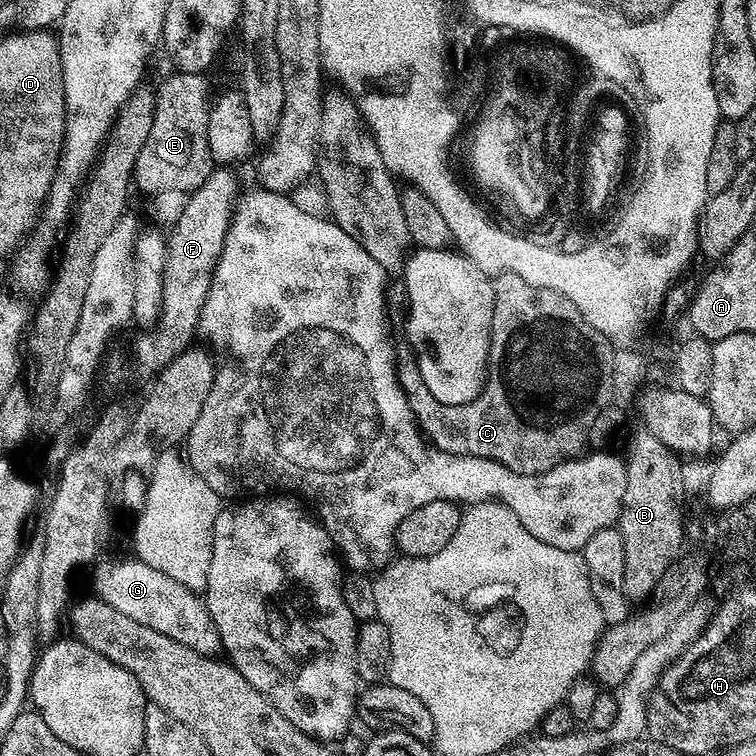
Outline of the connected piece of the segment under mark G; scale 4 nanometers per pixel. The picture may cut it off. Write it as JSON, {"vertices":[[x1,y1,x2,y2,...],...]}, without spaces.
{"vertices":[[129,554,125,560,99,560,91,565,91,591,96,598,143,626,192,647,200,655,215,657,221,651,220,635,216,633,207,603,197,593,186,590,186,586,182,586,182,582,174,582,174,578,166,578,162,570,154,570,154,566,142,562,135,555]]}

